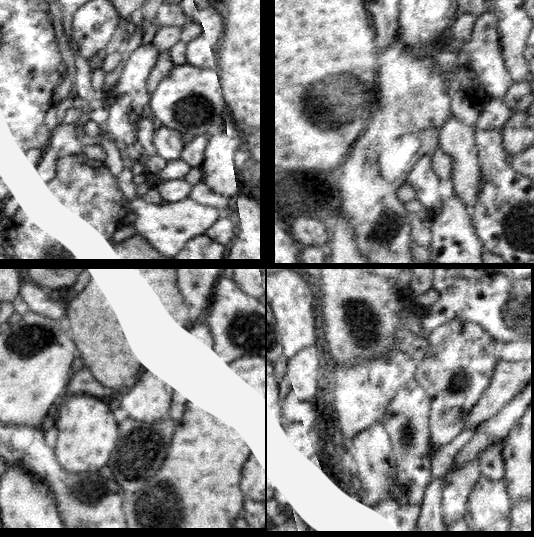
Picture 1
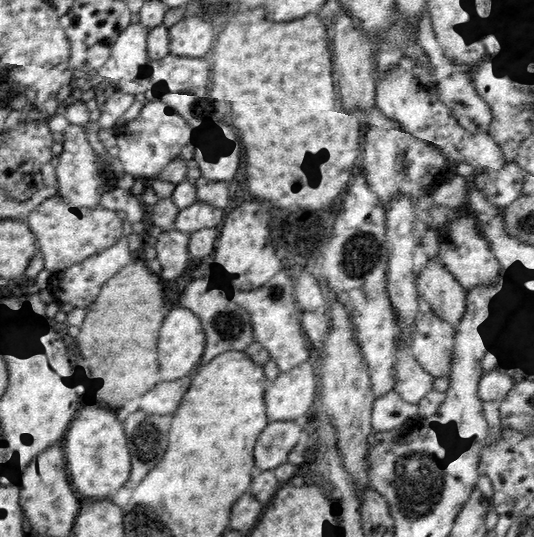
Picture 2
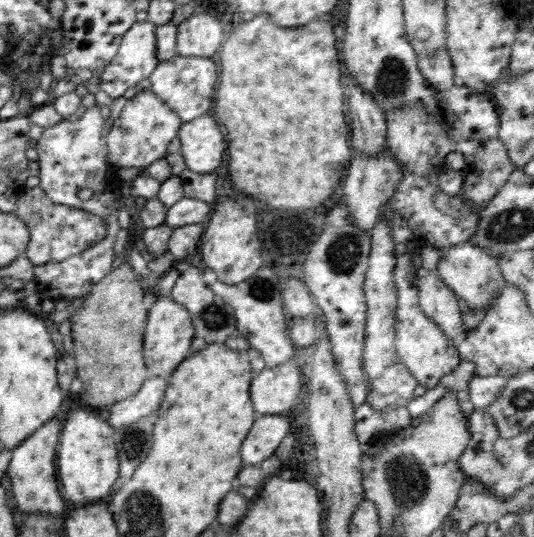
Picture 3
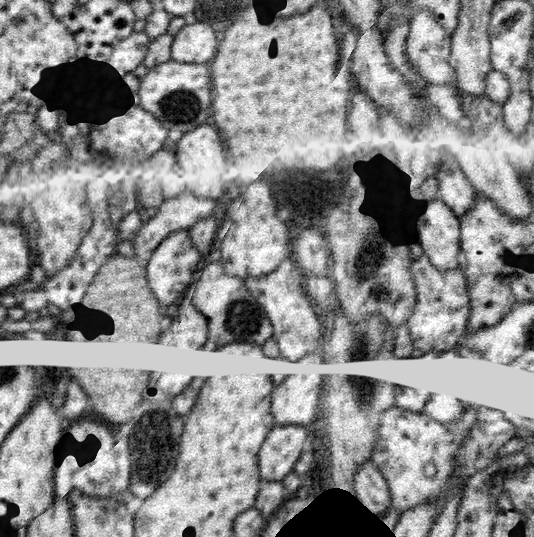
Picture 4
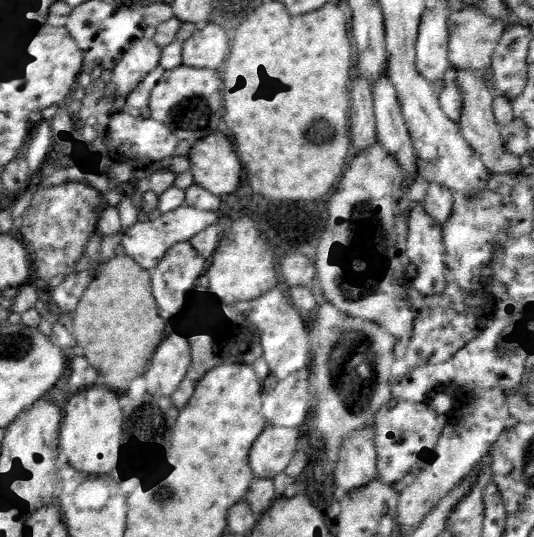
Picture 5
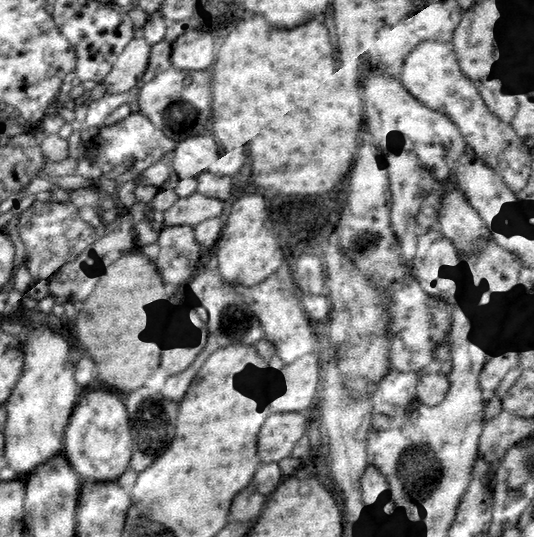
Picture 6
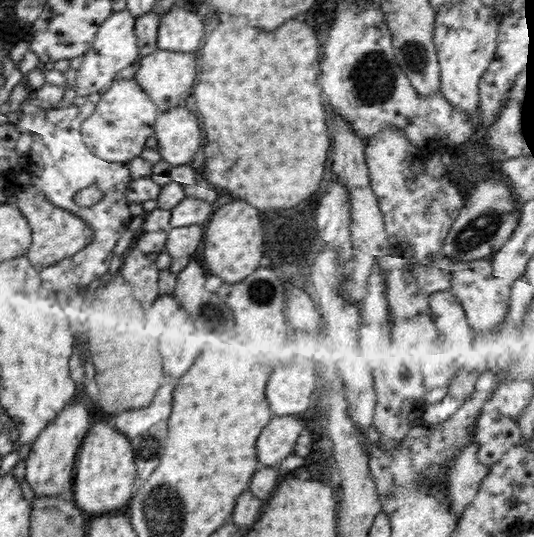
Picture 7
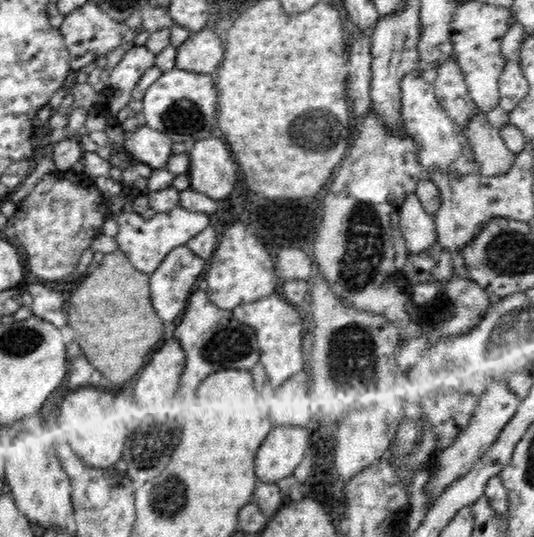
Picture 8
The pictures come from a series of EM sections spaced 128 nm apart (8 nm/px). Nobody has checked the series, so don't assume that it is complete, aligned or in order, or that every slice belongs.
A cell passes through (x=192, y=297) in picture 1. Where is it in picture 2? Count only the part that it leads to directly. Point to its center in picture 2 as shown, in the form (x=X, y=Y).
(x=173, y=245)

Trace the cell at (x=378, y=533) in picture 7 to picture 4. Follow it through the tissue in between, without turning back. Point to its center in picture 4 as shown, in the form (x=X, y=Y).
(x=373, y=491)

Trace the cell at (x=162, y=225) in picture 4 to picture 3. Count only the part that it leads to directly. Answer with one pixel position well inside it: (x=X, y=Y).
(x=187, y=211)

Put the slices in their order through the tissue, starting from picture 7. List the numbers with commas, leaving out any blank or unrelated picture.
7, 3, 2, 6, 4, 5, 8, 1

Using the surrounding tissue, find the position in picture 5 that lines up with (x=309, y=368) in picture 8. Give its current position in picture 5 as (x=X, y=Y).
(x=314, y=366)

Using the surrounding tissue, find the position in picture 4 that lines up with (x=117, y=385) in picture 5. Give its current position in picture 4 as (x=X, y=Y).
(x=115, y=411)

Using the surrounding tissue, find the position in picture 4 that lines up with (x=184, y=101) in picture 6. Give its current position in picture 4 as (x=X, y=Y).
(x=183, y=90)

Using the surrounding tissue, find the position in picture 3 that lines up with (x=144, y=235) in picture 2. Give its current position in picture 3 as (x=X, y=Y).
(x=133, y=233)

